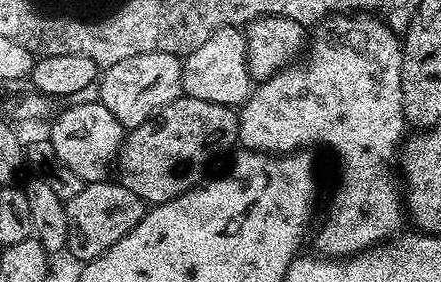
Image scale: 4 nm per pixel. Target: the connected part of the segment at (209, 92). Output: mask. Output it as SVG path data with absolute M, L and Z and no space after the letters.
M228 25L187 54L181 67L181 88L184 96L207 99L207 103L230 107L244 105L251 92L244 32L238 26Z

